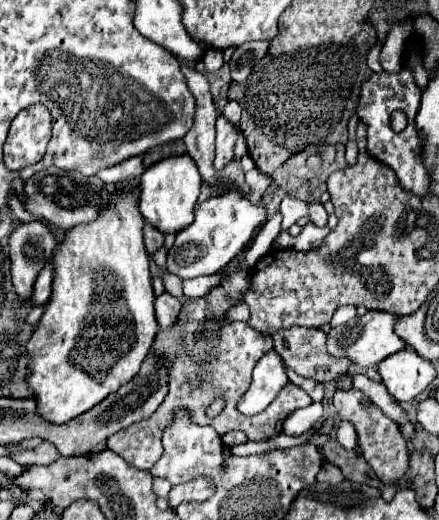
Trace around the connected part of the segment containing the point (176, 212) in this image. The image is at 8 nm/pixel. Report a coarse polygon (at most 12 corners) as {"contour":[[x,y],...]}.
{"contour":[[190,155],[140,177],[140,213],[158,231],[194,221],[200,173]]}

